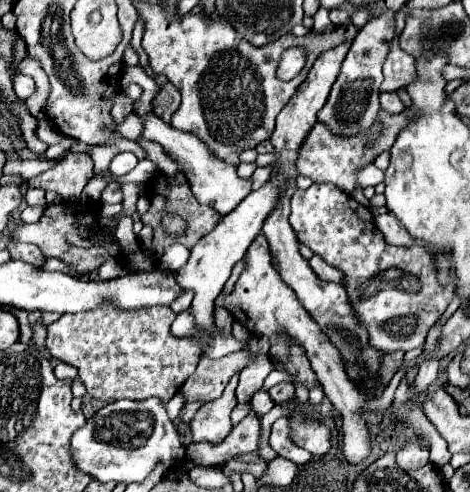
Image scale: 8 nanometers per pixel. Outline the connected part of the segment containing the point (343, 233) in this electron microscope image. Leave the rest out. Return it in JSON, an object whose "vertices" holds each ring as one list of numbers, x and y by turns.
{"vertices":[[312,183,306,191,296,189,292,197,290,225,294,227,300,243,310,247,328,265,344,273,344,287,350,297,350,305,358,317,358,323,366,327,370,345,374,345,382,353,392,353,398,349,410,351,424,345,430,325,438,321,448,303,454,299,454,289,442,289,438,285,434,257,426,247,414,245,412,249,402,249,388,245,374,225,374,215,368,211,368,207,356,203,350,195,346,195,332,183]]}

